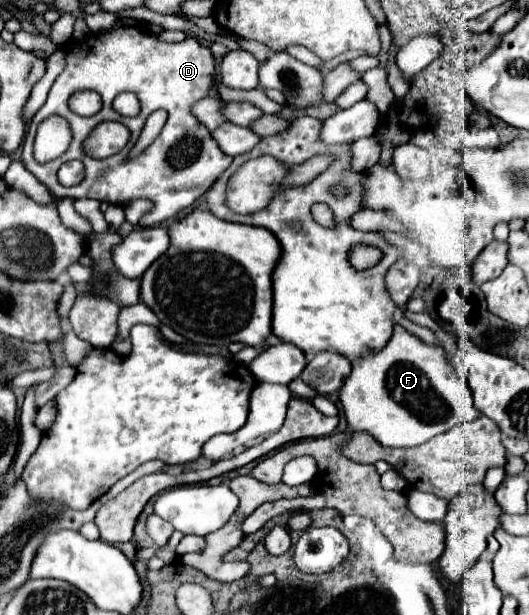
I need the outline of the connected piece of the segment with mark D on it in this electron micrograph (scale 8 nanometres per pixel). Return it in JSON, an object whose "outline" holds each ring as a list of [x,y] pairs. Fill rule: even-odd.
{"outline":[[[130,25],[130,29],[120,27],[116,31],[88,33],[82,39],[70,39],[70,43],[66,45],[66,67],[56,77],[46,103],[38,109],[38,113],[32,117],[28,125],[24,137],[22,163],[58,199],[90,197],[106,201],[110,205],[126,205],[134,199],[148,199],[152,201],[154,207],[146,215],[142,215],[140,227],[162,225],[164,221],[176,217],[180,211],[190,207],[198,197],[202,197],[208,191],[208,187],[220,177],[220,173],[226,171],[226,167],[232,163],[232,157],[218,149],[218,143],[212,139],[210,131],[206,131],[204,125],[192,115],[192,105],[208,95],[208,91],[214,87],[214,79],[216,79],[216,61],[210,49],[200,41],[196,41],[194,37],[186,37],[180,43],[166,43],[150,31],[138,29],[138,25]],[[76,89],[94,89],[104,101],[102,109],[92,117],[82,117],[70,111],[68,99],[76,93]],[[124,91],[132,91],[138,95],[142,103],[142,111],[138,117],[122,117],[112,109],[114,97]],[[156,109],[164,109],[168,113],[168,121],[162,133],[138,157],[130,159],[128,157],[130,149],[138,141],[148,115],[154,113]],[[50,115],[62,115],[68,119],[74,131],[74,141],[62,157],[42,165],[36,163],[36,159],[32,157],[32,143],[38,123]],[[104,121],[124,123],[130,129],[132,137],[118,155],[112,155],[108,159],[92,159],[84,153],[82,143],[92,133],[92,129]],[[70,159],[80,159],[84,163],[86,177],[76,187],[62,187],[58,183],[58,169],[62,163]]]}

